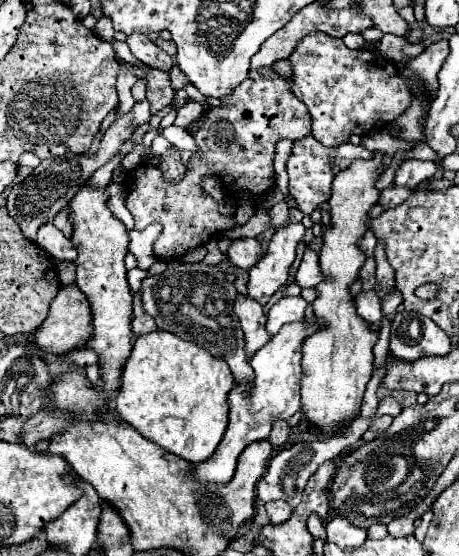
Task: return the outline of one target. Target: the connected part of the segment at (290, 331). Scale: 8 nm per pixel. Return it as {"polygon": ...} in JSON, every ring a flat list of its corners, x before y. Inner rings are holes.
{"polygon":[[299,320,299,322,293,322,293,324,285,324,285,328,281,328,281,332,277,332,277,336,273,336,249,360,251,368,255,370,255,382,253,382,253,386,237,384,229,392,229,406,231,406,229,408,229,426,227,426,227,432,225,432,221,444,217,446,215,454,205,462,195,464,197,466,195,476,197,476,199,482,215,482,215,484,229,482,233,478,239,454,251,442,267,440,273,422,287,420,295,412,301,410,301,394,299,394,301,378,303,378,301,346,303,346,303,340,319,328,321,328,319,320,315,320,315,322],[243,406,249,406,249,408,243,408]]}

